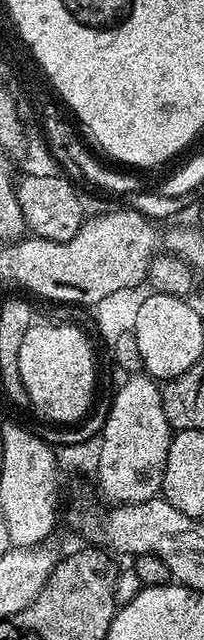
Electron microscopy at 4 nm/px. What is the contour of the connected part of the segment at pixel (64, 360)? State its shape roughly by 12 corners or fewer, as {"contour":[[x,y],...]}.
{"contour":[[34,323],[19,343],[24,396],[77,423],[95,396],[93,345],[77,325]]}

